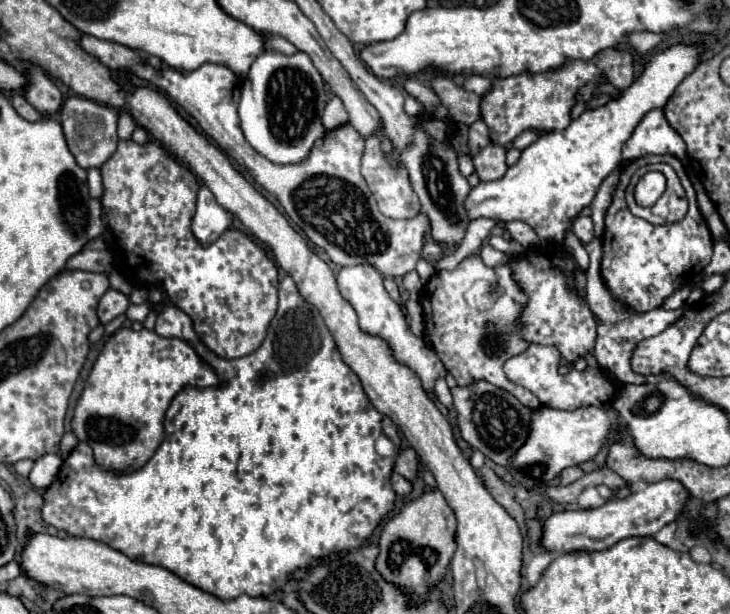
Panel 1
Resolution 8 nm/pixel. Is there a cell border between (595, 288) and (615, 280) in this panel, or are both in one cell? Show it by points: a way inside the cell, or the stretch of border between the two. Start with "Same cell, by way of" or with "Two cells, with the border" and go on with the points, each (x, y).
Two cells, with the border (600, 240), (603, 246), (600, 274), (604, 284), (612, 291), (612, 294), (625, 305), (628, 305), (628, 308), (636, 312), (649, 312), (661, 307)

